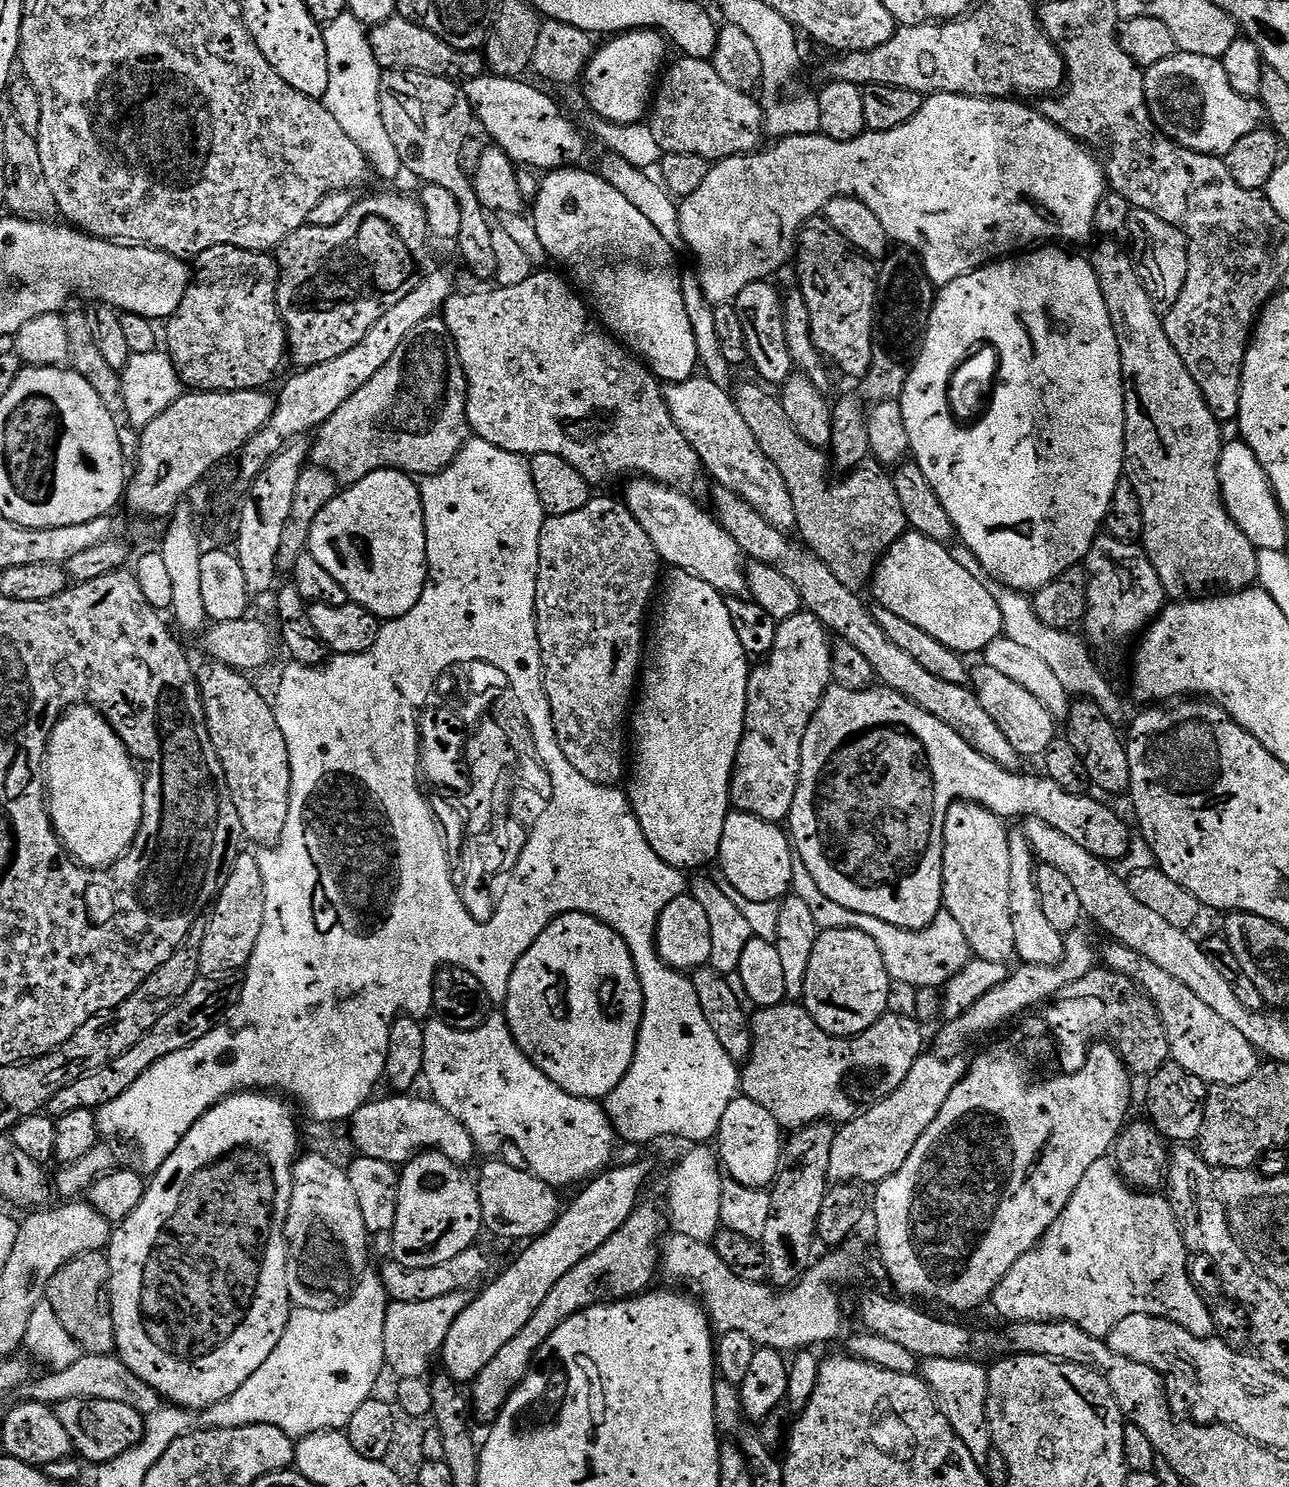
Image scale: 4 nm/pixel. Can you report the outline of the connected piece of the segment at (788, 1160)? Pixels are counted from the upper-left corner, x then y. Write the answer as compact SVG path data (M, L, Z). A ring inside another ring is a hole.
M815 1120L801 1125L789 1136L792 1137L783 1141L776 1178L766 1196L764 1229L758 1241L764 1252L767 1279L777 1289L795 1284L809 1263L812 1240L817 1239L816 1223L822 1210L822 1198L830 1187L828 1166L836 1128L827 1120Z

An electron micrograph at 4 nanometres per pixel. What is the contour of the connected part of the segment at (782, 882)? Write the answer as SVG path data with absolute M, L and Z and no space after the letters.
M732 810L724 819L718 864L722 866L723 879L746 898L754 901L777 901L791 889L791 854L794 850L789 837L783 831L780 833L780 830L746 812Z

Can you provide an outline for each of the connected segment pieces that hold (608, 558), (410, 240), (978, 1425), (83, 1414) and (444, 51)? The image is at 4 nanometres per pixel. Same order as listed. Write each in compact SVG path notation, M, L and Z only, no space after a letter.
M593 495L581 508L570 514L561 516L549 515L544 521L538 542L538 570L536 571L536 629L538 630L538 646L540 661L544 671L544 689L548 699L548 713L554 722L554 734L558 738L558 746L562 746L562 754L566 754L570 766L590 778L590 782L616 786L626 776L626 721L630 716L630 705L634 700L634 689L642 672L642 653L646 648L646 628L644 632L644 615L648 612L648 603L652 600L652 591L657 591L656 575L662 569L660 555L654 550L654 542L650 542L650 534L638 526L638 518L628 509L628 505L619 499L611 500L608 496Z
M380 192L369 200L361 199L336 225L309 224L284 237L274 252L278 269L276 305L286 325L291 359L293 356L300 366L330 362L330 358L338 358L362 342L389 301L403 293L413 279L412 256L418 255L428 240L428 223L419 199L411 200L396 192Z
M946 1358L925 1359L919 1365L918 1372L940 1407L940 1413L950 1422L954 1434L962 1438L962 1446L970 1450L974 1462L983 1466L986 1454L994 1447L992 1435L988 1429L988 1415L986 1414L986 1398L988 1397L988 1373L976 1365L972 1358L947 1360Z
M70 1398L66 1402L58 1402L54 1407L58 1422L62 1422L66 1434L70 1434L75 1455L81 1461L89 1460L92 1466L118 1458L118 1454L137 1444L144 1433L144 1417L138 1410L126 1406L126 1402L106 1402L102 1398Z
M394 14L390 19L375 25L368 32L368 40L377 60L388 70L411 70L427 72L430 76L447 76L454 78L466 72L469 77L483 76L486 72L486 60L473 50L461 50L449 44L447 40L438 38L421 24L408 20L405 16Z

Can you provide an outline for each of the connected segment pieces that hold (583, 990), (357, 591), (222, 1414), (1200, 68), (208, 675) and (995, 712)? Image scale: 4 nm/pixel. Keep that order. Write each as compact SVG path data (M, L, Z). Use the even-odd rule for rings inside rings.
M561 912L555 920L551 920L545 928L540 929L532 943L525 947L522 958L518 958L518 962L510 974L508 997L504 999L502 1005L502 1014L508 1020L510 1030L518 1042L518 1046L526 1054L526 1058L530 1058L530 1062L534 1062L538 1066L538 1070L542 1070L542 1074L546 1074L546 1078L550 1078L550 1082L554 1082L559 1088L566 1090L566 1094L594 1101L599 1101L611 1094L614 1086L618 1086L618 1082L622 1082L622 1078L630 1070L636 1053L636 1039L640 1033L643 1013L642 986L638 982L634 958L630 954L626 942L622 942L622 938L609 924L604 924L598 918L585 912Z
M379 468L366 474L358 483L347 485L343 490L337 491L336 497L328 501L328 505L314 518L307 551L312 552L314 558L318 558L318 563L338 581L338 586L342 586L342 590L346 590L351 603L370 610L370 614L374 614L376 619L381 622L397 620L399 616L405 616L407 612L414 610L414 606L418 606L418 598L422 598L422 590L430 583L428 559L426 558L426 518L419 483L409 473L402 472L399 468Z
M368 1270L352 1287L351 1296L330 1310L306 1310L305 1308L293 1307L290 1322L286 1326L286 1334L282 1334L282 1342L278 1342L278 1346L274 1346L274 1354L270 1354L270 1358L266 1358L266 1362L262 1362L262 1366L258 1366L258 1370L254 1370L254 1374L250 1378L246 1378L246 1382L237 1392L230 1394L225 1400L220 1400L217 1404L212 1404L209 1408L203 1409L199 1413L200 1422L197 1424L200 1428L237 1428L250 1424L269 1424L270 1426L278 1426L278 1430L282 1430L287 1436L293 1438L308 1436L311 1432L347 1429L351 1415L358 1409L358 1406L374 1396L376 1379L379 1378L380 1371L385 1371L384 1326L389 1303L388 1291L382 1286L379 1275L375 1271Z
M1177 52L1143 69L1144 97L1152 120L1183 148L1195 152L1223 154L1234 140L1253 132L1265 119L1259 99L1238 94L1226 78L1226 70L1214 56Z
M207 662L199 665L195 673L200 687L200 697L204 703L204 717L210 738L214 742L214 750L222 762L222 770L226 774L226 782L230 794L234 798L234 810L238 810L238 818L242 822L245 837L256 844L275 845L282 834L282 826L286 824L286 814L290 808L290 754L286 750L286 738L282 738L282 730L276 721L275 707L251 684L249 677L236 669Z
M977 664L977 668L970 672L970 687L982 704L982 710L990 714L990 718L998 724L998 730L1006 734L1006 742L1014 746L1020 757L1043 757L1046 746L1050 746L1050 742L1057 739L1057 717L1052 716L1046 706L1042 706L1042 702L1034 698L1034 694L1029 694L1024 687L1018 686L1018 682L1010 682L1006 674L998 674L998 670L994 670L989 664Z

